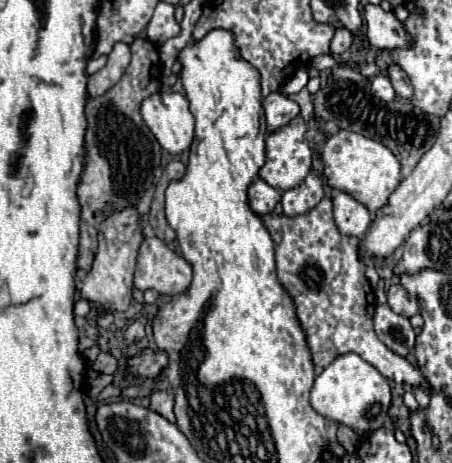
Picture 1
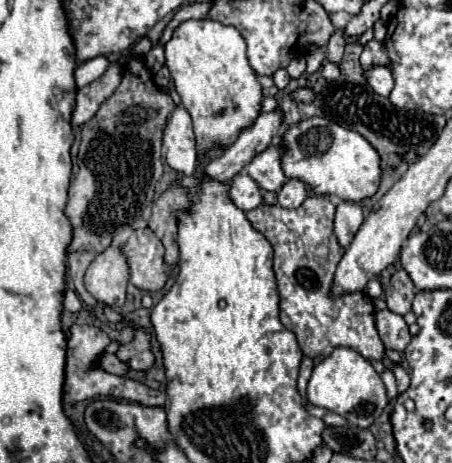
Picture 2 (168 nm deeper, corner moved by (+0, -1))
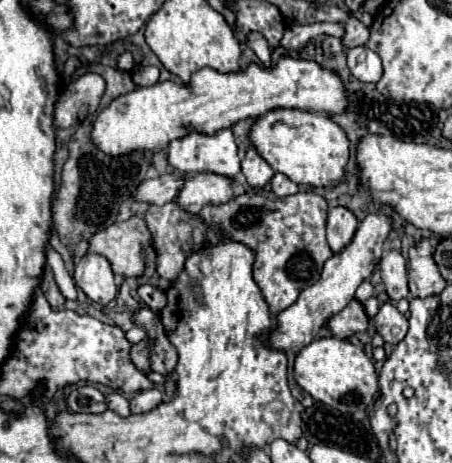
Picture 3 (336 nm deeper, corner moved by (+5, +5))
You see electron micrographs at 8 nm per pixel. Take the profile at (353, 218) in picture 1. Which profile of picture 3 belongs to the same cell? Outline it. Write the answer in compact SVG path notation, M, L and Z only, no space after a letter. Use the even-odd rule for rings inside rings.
M342 205L332 207L328 211L328 223L326 223L330 249L334 253L342 251L350 243L356 227L358 227L358 219L354 217L354 213L350 213L350 209L346 209Z

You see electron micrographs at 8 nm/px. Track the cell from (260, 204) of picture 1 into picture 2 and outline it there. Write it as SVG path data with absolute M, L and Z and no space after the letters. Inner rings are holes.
M239 173L229 181L227 195L243 211L251 211L263 203L261 189L257 187L257 183L247 173Z

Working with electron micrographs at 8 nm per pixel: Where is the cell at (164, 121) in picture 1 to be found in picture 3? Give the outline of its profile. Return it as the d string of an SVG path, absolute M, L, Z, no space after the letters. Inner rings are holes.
M232 127L220 129L214 135L200 133L196 129L188 129L188 133L184 137L170 141L166 151L168 151L168 163L174 169L182 171L182 173L192 173L192 171L204 173L204 171L210 171L210 173L228 175L228 177L238 177L238 173L240 173L240 155L238 155L238 145L234 141Z

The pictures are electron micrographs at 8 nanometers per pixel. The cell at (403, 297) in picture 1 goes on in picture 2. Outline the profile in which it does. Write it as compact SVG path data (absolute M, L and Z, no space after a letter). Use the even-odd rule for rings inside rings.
M397 269L391 277L389 287L385 289L387 309L391 309L393 313L399 313L399 315L405 315L411 311L413 297L415 297L415 285L413 285L411 277L407 275L405 269Z

